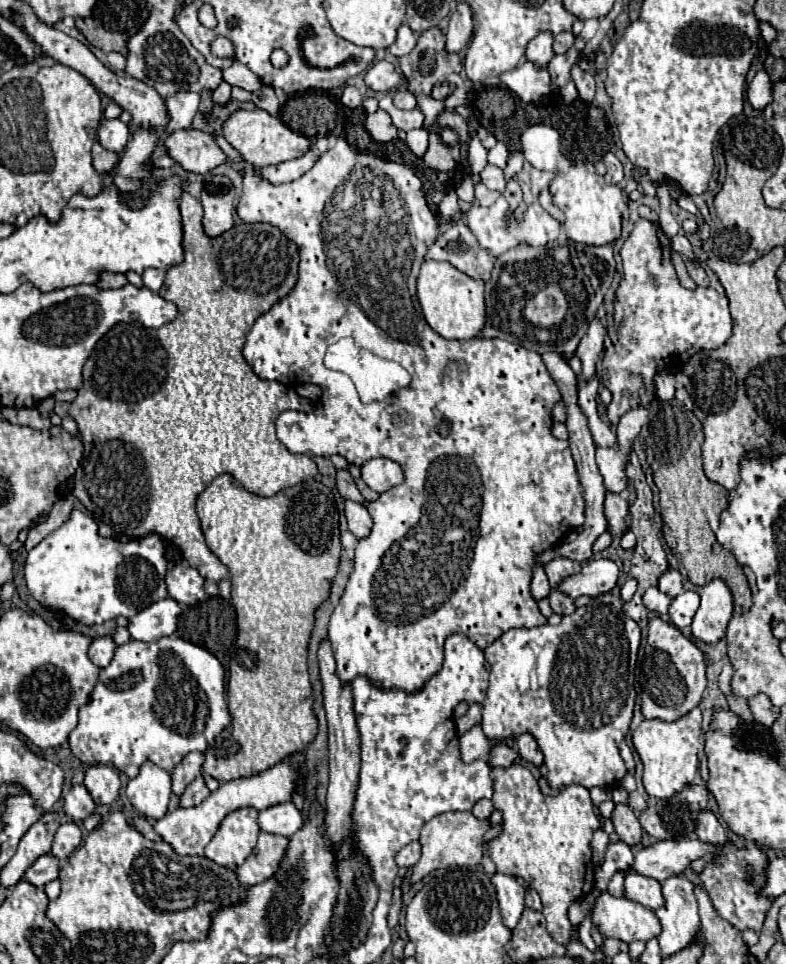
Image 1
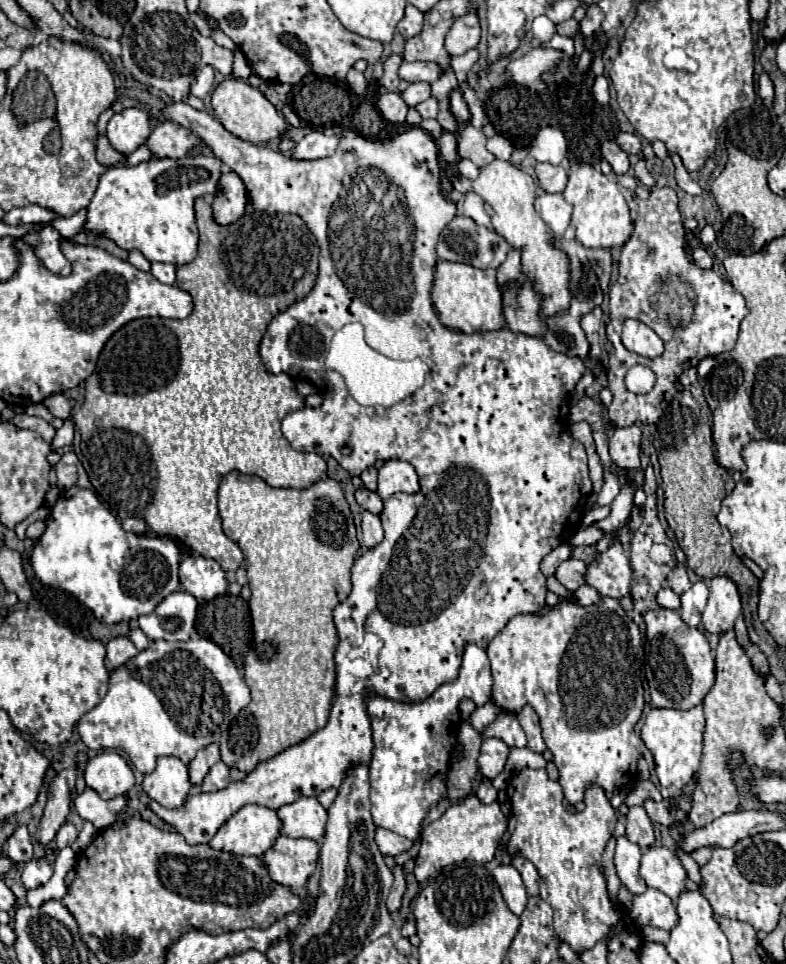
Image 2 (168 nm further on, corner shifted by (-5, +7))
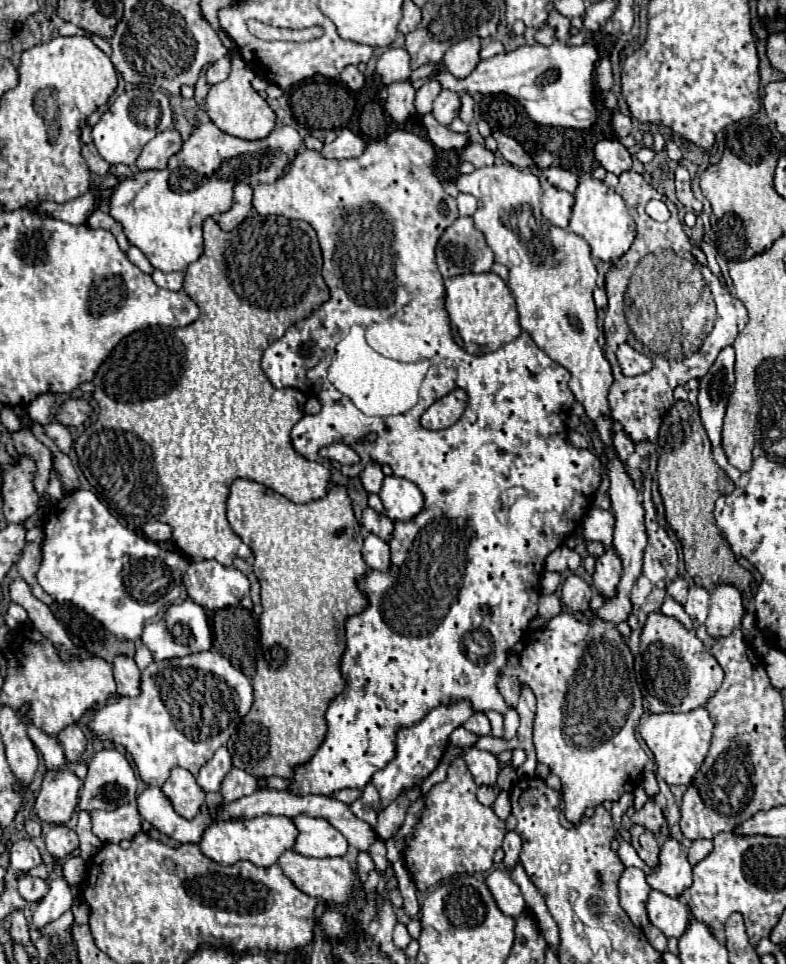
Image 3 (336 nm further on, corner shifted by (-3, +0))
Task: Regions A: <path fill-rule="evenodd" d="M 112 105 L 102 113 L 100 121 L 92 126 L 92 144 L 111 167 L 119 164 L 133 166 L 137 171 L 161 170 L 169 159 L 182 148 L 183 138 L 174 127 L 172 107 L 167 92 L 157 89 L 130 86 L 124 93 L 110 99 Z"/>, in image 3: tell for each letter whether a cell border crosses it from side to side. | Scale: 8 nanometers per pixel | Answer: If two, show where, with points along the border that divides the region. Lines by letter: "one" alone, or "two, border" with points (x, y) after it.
A: two, border (173, 127), (158, 132), (141, 149), (134, 166)

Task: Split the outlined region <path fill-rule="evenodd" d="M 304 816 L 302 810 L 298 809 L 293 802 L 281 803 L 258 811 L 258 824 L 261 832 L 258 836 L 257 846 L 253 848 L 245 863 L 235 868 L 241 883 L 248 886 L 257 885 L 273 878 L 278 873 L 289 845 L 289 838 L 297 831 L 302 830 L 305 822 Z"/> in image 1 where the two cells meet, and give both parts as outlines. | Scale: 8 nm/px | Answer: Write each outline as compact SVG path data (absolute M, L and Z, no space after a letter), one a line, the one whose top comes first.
M286 802L258 811L258 824L265 833L291 838L297 831L302 830L304 816L302 810L293 802Z
M261 831L251 855L235 868L239 881L252 886L273 878L280 869L288 845L289 838Z

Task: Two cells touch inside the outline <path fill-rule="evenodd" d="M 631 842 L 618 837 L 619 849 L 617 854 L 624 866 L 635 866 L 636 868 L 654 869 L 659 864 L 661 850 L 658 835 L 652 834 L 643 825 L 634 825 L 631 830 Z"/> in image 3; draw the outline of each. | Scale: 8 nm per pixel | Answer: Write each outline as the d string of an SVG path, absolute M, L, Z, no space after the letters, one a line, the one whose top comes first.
M634 825L631 830L631 844L640 859L647 865L647 869L654 869L659 864L659 854L661 850L660 839L658 835L652 834L649 829L643 825Z
M618 837L619 849L617 854L622 860L624 866L635 866L636 868L647 869L646 863L640 859L636 849L632 847L631 842L625 841L622 837Z

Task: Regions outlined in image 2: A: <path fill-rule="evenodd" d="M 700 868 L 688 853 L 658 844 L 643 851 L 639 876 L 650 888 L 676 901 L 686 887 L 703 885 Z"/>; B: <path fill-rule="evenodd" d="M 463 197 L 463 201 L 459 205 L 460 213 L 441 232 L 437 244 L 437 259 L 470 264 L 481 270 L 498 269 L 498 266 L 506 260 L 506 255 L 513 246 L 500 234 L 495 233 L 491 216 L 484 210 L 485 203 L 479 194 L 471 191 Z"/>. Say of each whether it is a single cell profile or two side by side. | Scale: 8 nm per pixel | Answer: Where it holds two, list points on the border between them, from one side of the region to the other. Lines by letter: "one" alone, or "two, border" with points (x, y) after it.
A: two, border (676, 850), (679, 862), (685, 871), (686, 879), (690, 885)
B: two, border (459, 213), (471, 217), (480, 225), (490, 231), (494, 231)

